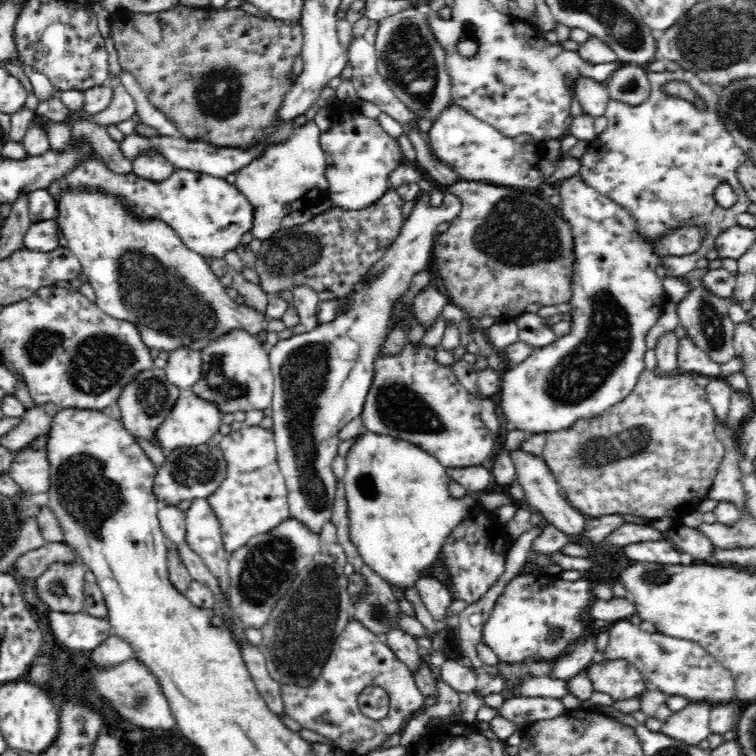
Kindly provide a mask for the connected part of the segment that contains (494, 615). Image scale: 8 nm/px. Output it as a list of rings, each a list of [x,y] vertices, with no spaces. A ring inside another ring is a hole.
[[[520,575],[512,579],[496,600],[489,618],[482,629],[482,637],[501,662],[528,662],[534,658],[548,662],[562,656],[565,649],[586,634],[590,620],[585,618],[585,610],[594,600],[591,591],[592,582],[578,579],[570,582],[549,575]],[[552,632],[560,632],[559,637],[552,639]]]

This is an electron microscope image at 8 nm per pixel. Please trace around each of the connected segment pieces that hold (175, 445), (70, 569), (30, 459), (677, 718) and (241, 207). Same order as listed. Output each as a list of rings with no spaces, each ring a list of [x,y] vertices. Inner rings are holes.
[[[198,395],[179,396],[170,414],[156,430],[156,439],[164,453],[206,445],[222,424],[222,412],[213,402]]]
[[[79,562],[50,564],[44,574],[35,579],[35,590],[50,609],[62,613],[83,610],[86,568]]]
[[[26,448],[14,454],[9,476],[20,489],[32,495],[49,493],[50,470],[46,449]]]
[[[706,702],[689,703],[685,708],[666,717],[661,732],[684,744],[697,745],[711,733],[709,720],[712,706]]]
[[[94,155],[93,157],[84,157],[83,161],[79,165],[76,165],[69,173],[66,173],[63,176],[62,180],[66,182],[67,188],[71,188],[71,190],[78,190],[78,188],[82,188],[82,186],[85,186],[85,188],[89,188],[89,190],[94,190],[94,188],[97,188],[97,190],[101,190],[106,194],[113,194],[113,196],[115,196],[116,198],[121,198],[121,200],[125,202],[125,206],[127,206],[127,209],[129,210],[129,212],[131,212],[131,214],[137,216],[137,218],[141,218],[142,220],[146,221],[153,220],[152,218],[155,218],[158,221],[163,221],[167,226],[170,226],[176,232],[176,235],[180,237],[180,240],[184,243],[184,246],[186,246],[186,248],[189,248],[190,250],[201,254],[205,258],[224,258],[224,256],[226,256],[228,252],[236,250],[236,247],[240,245],[240,240],[242,240],[242,236],[244,236],[244,234],[246,234],[247,232],[251,232],[251,229],[253,228],[254,209],[252,209],[250,201],[246,199],[246,196],[244,196],[244,194],[242,194],[242,192],[238,190],[238,187],[234,183],[230,184],[226,181],[226,179],[218,178],[210,174],[175,168],[173,170],[173,173],[165,181],[150,181],[140,178],[134,172],[126,173],[125,175],[122,175],[122,173],[116,173],[112,171],[112,169],[110,169],[110,166],[107,163],[100,159],[96,159],[96,155]]]

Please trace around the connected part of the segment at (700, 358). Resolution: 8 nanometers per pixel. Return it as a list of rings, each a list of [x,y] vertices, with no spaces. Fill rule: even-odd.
[[[685,335],[678,342],[678,366],[686,373],[719,378],[721,368]]]

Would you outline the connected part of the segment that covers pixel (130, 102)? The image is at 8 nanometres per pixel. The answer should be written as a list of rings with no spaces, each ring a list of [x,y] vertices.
[[[120,77],[109,78],[105,83],[113,91],[113,100],[106,110],[94,116],[94,122],[101,127],[118,124],[123,120],[128,120],[136,113],[136,105],[130,93],[122,85]]]

